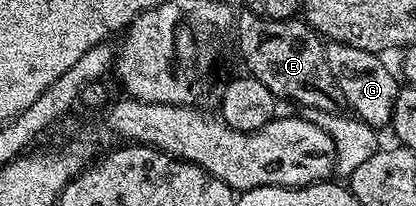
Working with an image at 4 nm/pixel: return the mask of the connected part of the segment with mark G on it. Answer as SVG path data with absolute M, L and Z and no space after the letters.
M337 41L325 45L327 67L331 67L331 75L339 87L344 104L350 105L357 120L365 121L374 129L384 130L393 119L395 95L399 88L398 74L384 65L382 58L371 51L363 51L359 47L341 45Z

